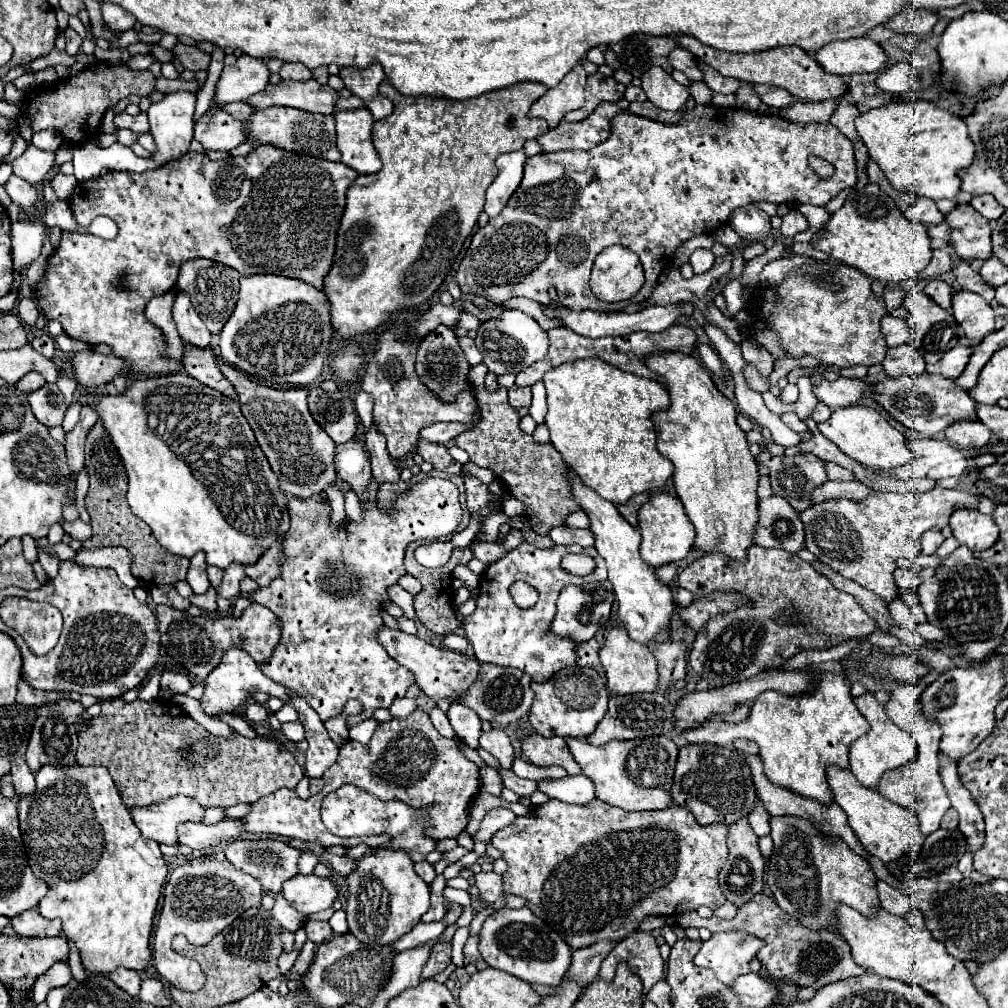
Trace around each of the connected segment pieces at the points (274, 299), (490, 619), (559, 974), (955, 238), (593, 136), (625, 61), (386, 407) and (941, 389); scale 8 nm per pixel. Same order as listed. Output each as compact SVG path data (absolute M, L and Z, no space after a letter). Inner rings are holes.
M282 275L240 277L240 299L220 333L220 355L262 385L300 387L320 377L332 345L332 325L324 293Z
M528 543L518 545L516 549L506 553L506 557L502 557L500 561L488 565L488 569L482 573L482 591L476 599L476 611L464 619L466 639L472 643L476 659L480 663L516 667L528 673L538 683L548 681L560 667L574 665L578 645L572 639L550 633L550 625L556 615L556 597L564 585L584 585L604 579L606 579L606 565L594 547L584 549L580 545L566 545L566 547L554 545L550 549L536 549ZM568 553L586 553L594 557L596 561L594 573L586 577L564 573L560 569L560 559ZM514 581L526 581L538 591L540 599L536 601L536 605L528 609L516 607L508 591Z
M528 907L500 909L492 913L482 925L478 949L482 959L490 967L516 975L518 979L530 985L540 983L556 987L566 975L572 961L572 949L568 947L568 943L554 929L550 929L540 917L536 917Z
M958 205L946 221L952 227L950 249L962 259L990 259L992 257L992 227L988 219L980 217L972 205Z
M602 103L596 107L592 115L588 115L580 123L562 121L556 129L544 133L538 143L544 151L560 151L560 149L592 149L598 143L606 141L612 133L612 119L620 115L622 109L616 103Z
M632 35L616 45L610 45L610 49L618 55L622 69L628 71L632 77L640 77L654 65L672 73L668 53L676 47L678 43L674 37L652 37L652 35Z
M398 325L394 329L384 331L378 337L376 351L370 359L370 371L362 377L362 391L372 393L376 399L374 421L380 433L386 435L388 453L394 459L408 455L416 447L420 439L420 429L424 429L426 425L438 421L470 421L476 409L470 389L460 393L456 403L442 403L440 399L436 399L414 373L414 357L416 357L418 341L412 341L412 345L408 345L400 341L402 335L404 335L404 325Z
M906 375L906 377L884 377L872 385L874 401L882 405L898 423L920 435L936 435L944 431L952 421L976 417L976 403L966 391L954 385L952 379L936 375Z

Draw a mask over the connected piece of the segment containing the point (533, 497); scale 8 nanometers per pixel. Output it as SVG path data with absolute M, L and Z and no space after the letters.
M476 389L476 397L482 411L482 419L474 429L464 431L460 437L456 437L456 445L470 455L472 463L494 471L494 475L508 489L508 493L526 505L526 517L530 519L532 529L538 535L546 535L550 529L564 525L570 513L580 511L580 505L574 501L566 465L556 453L554 445L538 445L534 443L532 435L526 435L518 427L520 417L516 415L516 409L508 405L506 389L498 389L496 393Z

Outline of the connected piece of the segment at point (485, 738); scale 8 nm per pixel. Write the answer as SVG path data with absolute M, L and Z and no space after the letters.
M492 729L490 733L482 733L480 747L484 747L492 757L496 757L498 763L504 769L510 769L512 767L514 747L510 743L510 737L502 729Z

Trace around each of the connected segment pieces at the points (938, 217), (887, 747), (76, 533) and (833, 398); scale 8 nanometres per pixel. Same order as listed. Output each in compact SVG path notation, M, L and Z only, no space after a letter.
M918 197L912 205L912 209L906 213L906 217L912 221L912 223L918 223L918 225L924 225L924 227L930 227L930 225L938 225L944 221L944 213L938 211L936 203L934 201L928 201L926 197Z
M864 693L864 695L856 697L854 705L870 723L870 731L852 743L852 747L850 747L850 771L864 787L876 789L884 771L896 769L896 767L908 763L916 755L916 741L906 731L902 731L898 725L892 723L892 719L886 715L884 707L874 699L872 693Z
M62 519L62 527L64 527L64 531L66 531L72 539L78 539L78 541L88 539L88 537L90 537L90 531L92 531L92 527L90 527L88 523L84 523L82 519L76 519L76 521L72 521L72 523L68 523L68 521Z
M838 377L834 381L822 381L812 385L812 393L816 399L828 407L850 407L854 405L866 389L866 381L862 379L846 379Z

